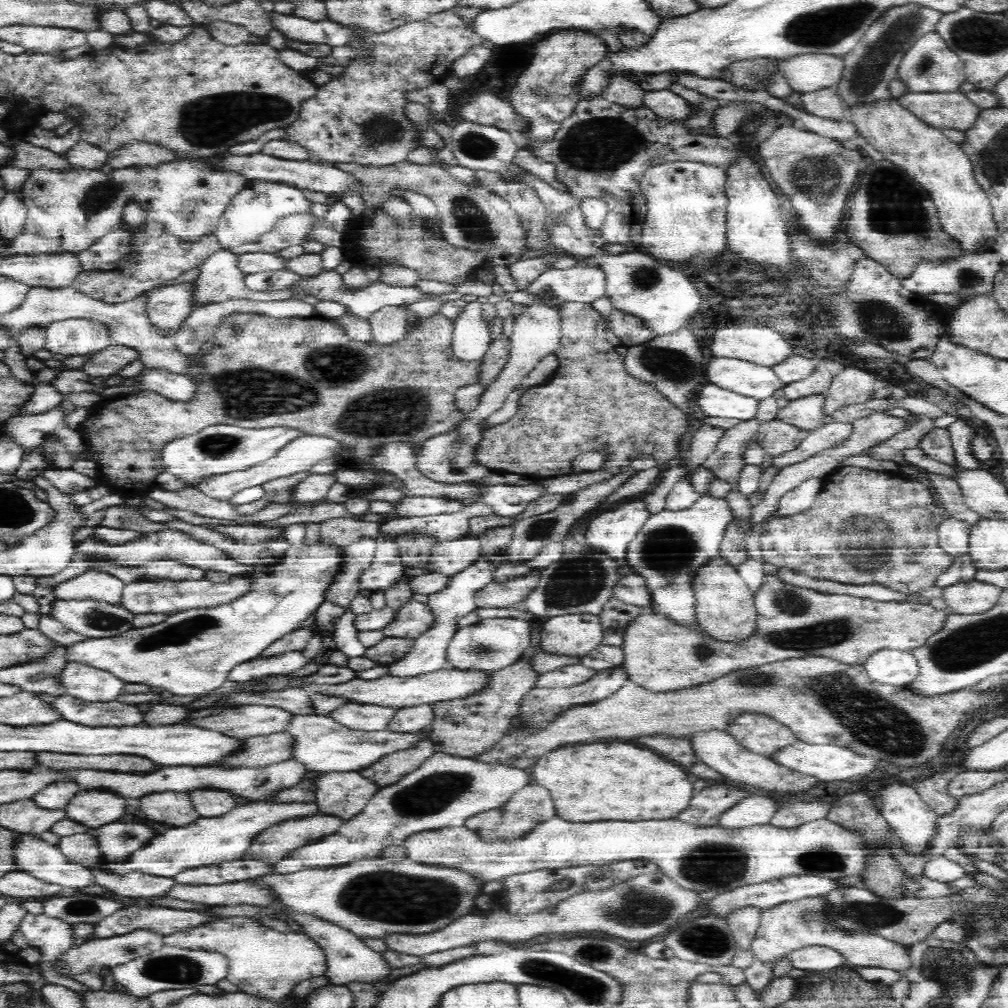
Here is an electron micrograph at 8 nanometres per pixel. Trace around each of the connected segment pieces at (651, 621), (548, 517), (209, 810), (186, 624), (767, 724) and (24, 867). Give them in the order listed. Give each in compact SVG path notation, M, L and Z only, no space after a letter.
M766 574L756 588L755 607L757 622L750 636L741 640L718 640L702 624L695 621L675 620L659 609L645 609L630 617L623 632L624 653L622 669L630 679L656 691L680 689L685 685L702 684L724 676L738 668L755 667L794 656L825 656L844 664L865 664L865 660L880 648L913 649L925 643L928 637L941 628L944 618L951 612L937 611L932 605L912 601L882 602L846 594L818 592L810 588L792 586L778 574Z
M630 467L624 472L614 475L614 478L610 480L593 484L588 488L579 490L577 493L570 494L570 498L554 512L548 512L548 514L540 514L532 517L522 519L517 525L513 526L514 540L507 546L506 549L501 550L501 553L510 556L511 561L508 564L517 564L518 562L524 562L536 558L548 544L552 542L562 542L570 532L572 524L582 518L584 514L590 511L595 511L602 502L604 502L610 494L614 494L617 488L620 488L621 484L624 484L628 479L631 479L638 470Z
M212 790L191 792L190 798L202 817L222 816L243 801L232 793Z
M294 543L285 552L280 567L271 575L260 575L255 591L241 596L231 603L217 607L195 608L180 611L164 617L152 626L133 627L124 634L112 638L93 638L70 646L65 653L67 660L82 660L102 668L122 679L125 683L142 683L149 687L158 687L166 695L190 696L190 698L208 697L214 694L227 680L229 670L242 661L254 659L272 642L292 632L296 626L306 620L324 602L324 590L330 584L332 576L338 570L338 558L345 549L322 547L318 544L307 546Z
M740 712L726 730L748 751L762 755L797 740L792 729L766 712Z
M19 834L13 841L12 851L16 866L30 876L68 888L92 884L92 870L70 862L58 846L48 844L36 835Z

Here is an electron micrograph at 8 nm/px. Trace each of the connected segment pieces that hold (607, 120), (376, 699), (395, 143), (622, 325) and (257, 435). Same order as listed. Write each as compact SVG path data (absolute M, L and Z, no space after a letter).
M605 98L576 102L572 113L560 120L556 138L544 142L536 151L540 158L556 165L556 180L569 187L569 191L578 198L600 198L609 206L609 211L624 216L630 226L643 225L645 222L645 204L647 198L641 192L639 180L652 167L676 161L704 161L706 164L718 164L726 169L733 160L732 144L735 136L712 139L694 135L675 118L656 114L651 108L644 107L630 111Z
M438 668L422 674L410 676L388 675L376 680L351 679L346 683L333 685L318 685L314 683L302 686L313 693L336 694L336 696L348 697L356 703L396 705L400 707L412 707L422 704L434 704L440 701L456 700L476 696L490 688L493 671L480 670L479 668Z
M454 7L436 12L423 20L395 23L387 31L372 33L366 40L357 44L373 50L368 59L360 59L346 66L346 71L340 76L332 76L331 81L320 86L316 96L308 99L303 104L300 118L294 124L283 129L286 139L300 144L310 152L308 160L318 162L324 160L327 164L356 163L391 165L407 160L407 156L414 148L414 128L416 124L408 120L404 114L404 105L408 101L404 92L408 88L422 88L434 80L440 80L449 74L453 61L474 46L474 44L488 43L466 28L466 21L476 16L478 10L460 10Z
M616 309L608 318L608 329L614 332L621 342L628 347L644 344L654 340L659 335L650 328L644 328L639 319L616 311Z
M234 424L208 425L203 431L172 442L168 448L164 447L163 462L167 464L167 471L196 483L196 480L204 474L220 474L220 472L232 472L244 470L255 464L272 458L288 441L303 434L288 428L247 429Z

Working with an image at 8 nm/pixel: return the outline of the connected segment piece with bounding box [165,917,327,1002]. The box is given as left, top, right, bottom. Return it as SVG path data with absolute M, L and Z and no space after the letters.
M226 917L213 923L189 928L165 936L165 944L182 948L207 948L230 957L231 969L228 981L244 993L279 1002L296 984L327 971L324 951L309 936L292 931L290 934L268 929L248 917Z

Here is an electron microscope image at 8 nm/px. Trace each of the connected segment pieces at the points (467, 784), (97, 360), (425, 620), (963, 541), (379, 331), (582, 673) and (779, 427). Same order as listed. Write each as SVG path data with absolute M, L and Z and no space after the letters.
M434 754L413 772L382 788L356 818L342 824L336 836L328 836L291 852L273 866L273 872L288 874L302 868L335 867L364 857L378 857L384 847L401 845L408 836L426 830L460 827L471 816L503 807L516 792L529 784L525 770Z
M114 344L102 352L96 352L92 360L84 366L84 372L91 378L112 378L135 360L139 360L136 350Z
M412 600L403 606L398 616L382 629L388 638L406 638L416 640L432 626L432 613L428 604Z
M945 518L937 530L940 547L953 557L968 553L971 524L967 522Z
M409 305L402 306L382 306L368 314L366 319L371 326L373 335L377 335L381 344L391 344L400 340L408 328L408 320L411 317Z
M576 662L574 664L563 666L562 668L544 673L542 677L538 679L537 687L543 685L544 687L568 687L577 684L582 684L592 680L600 671L602 673L604 670L596 670L595 668L590 668L581 662Z
M781 420L761 424L759 433L756 434L755 440L762 442L765 451L770 455L779 455L795 449L808 433L798 431L796 427L788 425Z

